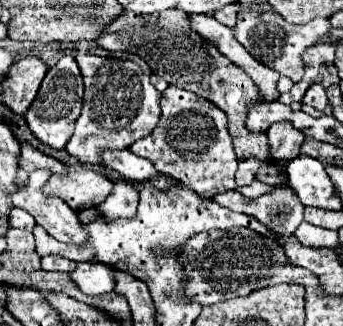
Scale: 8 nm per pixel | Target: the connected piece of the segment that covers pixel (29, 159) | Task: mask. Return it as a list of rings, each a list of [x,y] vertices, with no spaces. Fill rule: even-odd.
[[[22,144],[22,154],[20,154],[20,168],[32,172],[36,168],[44,168],[52,174],[64,174],[64,164],[42,154],[40,150],[28,146],[28,144]]]

